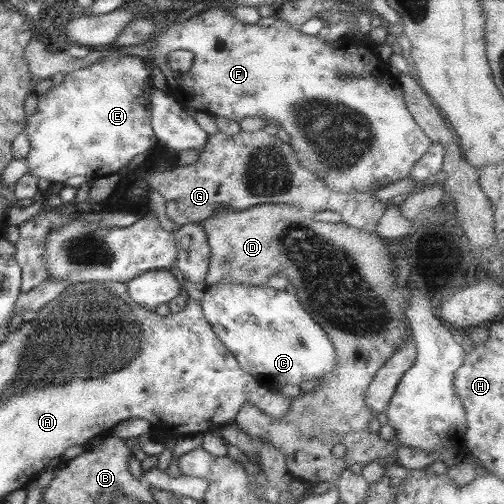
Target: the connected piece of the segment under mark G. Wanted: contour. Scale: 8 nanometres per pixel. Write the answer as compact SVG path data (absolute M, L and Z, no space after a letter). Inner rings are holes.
M216 131L207 135L199 158L186 167L176 166L161 173L146 173L143 185L157 192L165 200L165 217L179 228L189 223L199 223L220 209L243 211L256 205L281 204L295 206L314 216L317 212L340 213L349 202L351 216L357 214L357 224L363 231L373 232L379 218L387 209L385 202L373 197L374 190L357 193L331 191L321 178L304 170L294 156L291 145L281 142L277 135L263 131L239 131L233 135ZM233 164L233 168L223 168ZM363 200L363 210L359 208Z

